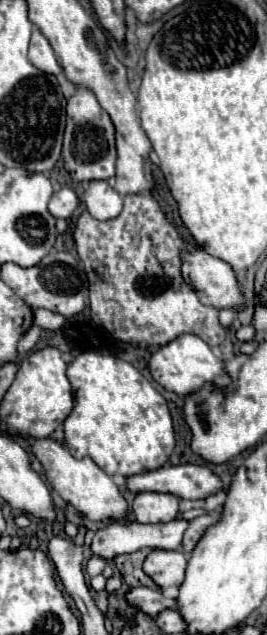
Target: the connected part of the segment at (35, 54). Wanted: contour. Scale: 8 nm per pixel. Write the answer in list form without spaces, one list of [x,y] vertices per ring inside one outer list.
[[[33,28],[33,36],[31,36],[31,44],[29,44],[29,60],[35,68],[39,68],[47,74],[53,74],[53,76],[63,74],[63,68],[53,52],[49,40],[41,34],[39,28]]]

